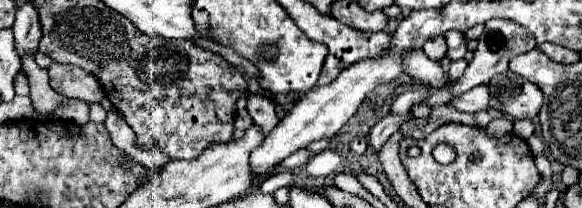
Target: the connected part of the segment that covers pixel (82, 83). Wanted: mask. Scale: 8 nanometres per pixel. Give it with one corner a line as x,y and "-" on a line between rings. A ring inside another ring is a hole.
53,62
49,66
49,80
51,80
51,88
67,98
79,98
85,102
101,102
101,98
105,96
97,78
73,64

